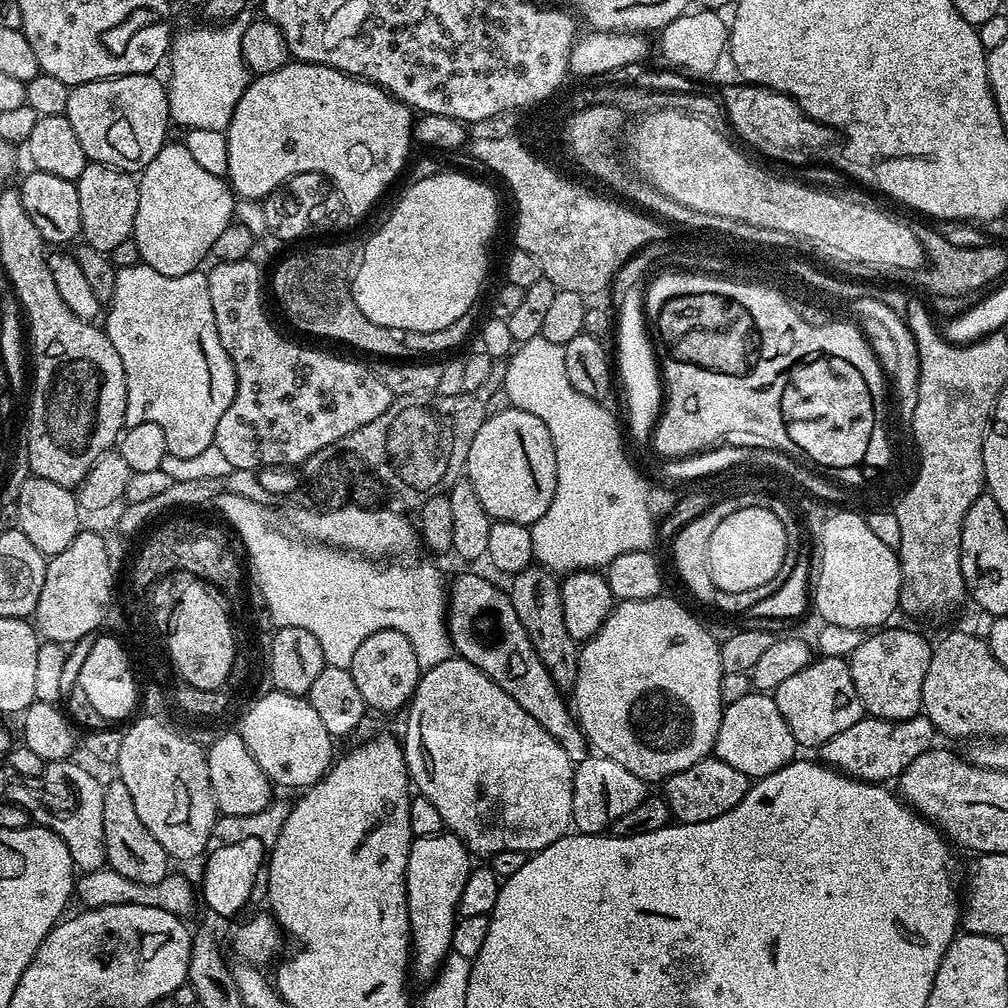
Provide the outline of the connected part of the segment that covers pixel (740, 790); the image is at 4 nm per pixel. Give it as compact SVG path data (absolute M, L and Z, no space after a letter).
M715 754L694 762L694 766L686 766L686 770L678 770L678 774L668 777L662 784L662 795L672 811L673 821L681 824L697 824L710 822L726 810L734 810L738 802L748 793L750 778L742 774L742 770L734 770L726 762L719 760Z

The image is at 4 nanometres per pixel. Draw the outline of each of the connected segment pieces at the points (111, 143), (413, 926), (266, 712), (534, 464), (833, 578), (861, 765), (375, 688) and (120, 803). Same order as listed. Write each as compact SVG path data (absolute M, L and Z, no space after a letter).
M155 75L147 76L115 76L109 80L95 80L75 85L69 91L64 115L70 126L74 126L74 134L78 134L78 142L82 142L82 150L88 155L89 161L97 164L108 164L111 168L121 168L124 172L139 174L144 171L162 150L169 139L168 94L163 83L156 81Z
M447 830L429 836L418 836L412 841L408 873L406 874L406 898L410 922L410 968L423 982L431 981L440 963L452 951L452 935L458 919L458 905L462 898L462 886L472 873L473 857L468 848L454 833Z
M268 690L261 700L256 700L244 716L244 725L238 728L250 754L262 766L273 785L303 790L317 784L333 763L334 737L322 726L314 706L302 696Z
M514 407L508 408L504 413L489 416L478 434L474 434L474 442L470 442L466 479L474 486L474 494L478 494L486 514L493 520L518 522L529 526L535 524L538 518L542 518L542 514L546 514L556 489L554 442L542 418L526 414L521 408Z
M851 511L836 512L833 516L831 513L821 526L818 537L820 564L818 560L818 571L814 576L814 612L816 608L817 614L821 616L819 619L825 624L876 630L891 621L888 619L892 611L897 611L900 602L900 557L873 534L867 519L863 515L859 516L859 511Z
M917 714L905 720L878 720L862 718L842 730L842 734L834 734L826 743L821 744L818 756L829 768L852 777L853 780L866 780L869 784L884 784L895 781L904 773L906 766L918 758L918 754L927 752L933 747L938 733L927 716Z
M389 628L378 630L362 641L358 650L354 650L350 671L362 693L365 709L372 711L373 708L376 712L396 712L400 707L401 711L411 701L422 675L410 638Z
M112 778L104 784L102 798L102 830L104 831L104 845L106 846L107 867L118 870L130 882L139 884L153 884L162 882L170 874L170 857L166 850L162 850L162 842L142 826L142 818L138 818L138 810L134 810L134 798L130 798L130 790L126 790L126 782L119 778Z

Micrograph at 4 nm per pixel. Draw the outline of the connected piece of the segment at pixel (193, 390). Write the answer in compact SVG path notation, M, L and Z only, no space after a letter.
M143 262L119 269L114 278L113 298L106 305L103 320L102 327L118 350L126 374L125 425L154 422L162 426L168 455L178 458L194 458L194 454L216 443L218 418L222 418L230 402L234 402L236 371L218 338L207 275L197 270L181 276L167 276L158 274L158 270Z

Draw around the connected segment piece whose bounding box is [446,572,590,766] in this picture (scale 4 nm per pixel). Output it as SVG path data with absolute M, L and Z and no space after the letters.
M472 572L462 573L453 582L452 588L450 584L450 603L446 608L446 619L452 646L459 659L478 666L478 670L482 670L493 682L502 686L502 690L506 690L506 694L510 694L510 698L514 698L514 702L518 702L518 706L522 706L522 710L526 710L526 714L530 714L530 718L534 718L534 722L538 722L538 726L542 726L542 730L546 730L546 734L550 734L550 738L554 738L558 746L562 746L562 750L566 750L566 758L570 758L574 766L588 759L588 735L581 730L580 722L576 719L569 701L568 704L564 701L565 693L554 682L554 678L550 678L546 666L542 666L526 630L522 630L522 622L518 622L518 614L514 614L514 606L505 589L503 592L498 585L491 584L484 576L475 576Z

